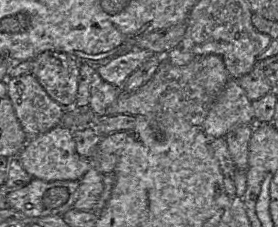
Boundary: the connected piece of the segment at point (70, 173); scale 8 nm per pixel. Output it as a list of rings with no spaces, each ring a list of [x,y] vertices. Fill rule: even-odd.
[[[60,124],[49,131],[28,140],[16,158],[18,158],[23,168],[33,178],[45,181],[80,181],[90,168],[89,160],[81,157],[76,150],[73,131]]]

